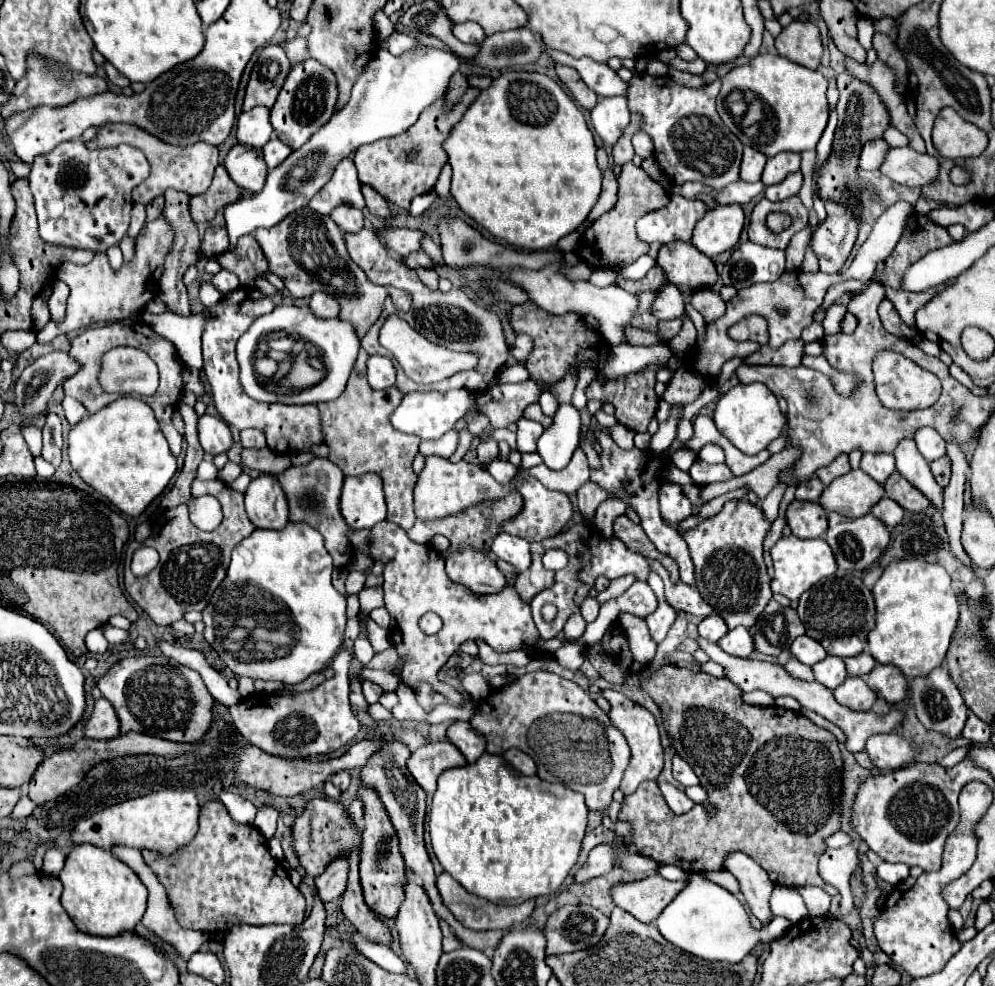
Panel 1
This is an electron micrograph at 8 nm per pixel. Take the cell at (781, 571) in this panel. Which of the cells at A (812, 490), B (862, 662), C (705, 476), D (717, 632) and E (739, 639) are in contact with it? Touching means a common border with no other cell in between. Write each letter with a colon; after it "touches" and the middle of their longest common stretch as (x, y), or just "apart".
A: apart
B: apart
C: apart
D: apart
E: apart

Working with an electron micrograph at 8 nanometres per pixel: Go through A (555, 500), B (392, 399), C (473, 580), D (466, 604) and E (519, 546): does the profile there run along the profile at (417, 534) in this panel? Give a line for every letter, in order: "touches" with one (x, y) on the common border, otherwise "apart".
A: touches (518, 511)
B: touches (412, 525)
C: touches (465, 546)
D: touches (415, 540)
E: touches (493, 538)

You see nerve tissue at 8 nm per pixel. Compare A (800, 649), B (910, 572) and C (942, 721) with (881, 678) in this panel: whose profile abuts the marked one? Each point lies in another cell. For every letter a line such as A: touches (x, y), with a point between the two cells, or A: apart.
A: apart
B: touches (895, 666)
C: touches (908, 688)

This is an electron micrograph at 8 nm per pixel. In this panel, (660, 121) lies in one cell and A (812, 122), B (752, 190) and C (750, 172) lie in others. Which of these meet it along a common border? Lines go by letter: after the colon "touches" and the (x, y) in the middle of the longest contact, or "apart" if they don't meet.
A: touches (720, 115)
B: touches (726, 186)
C: touches (741, 161)

